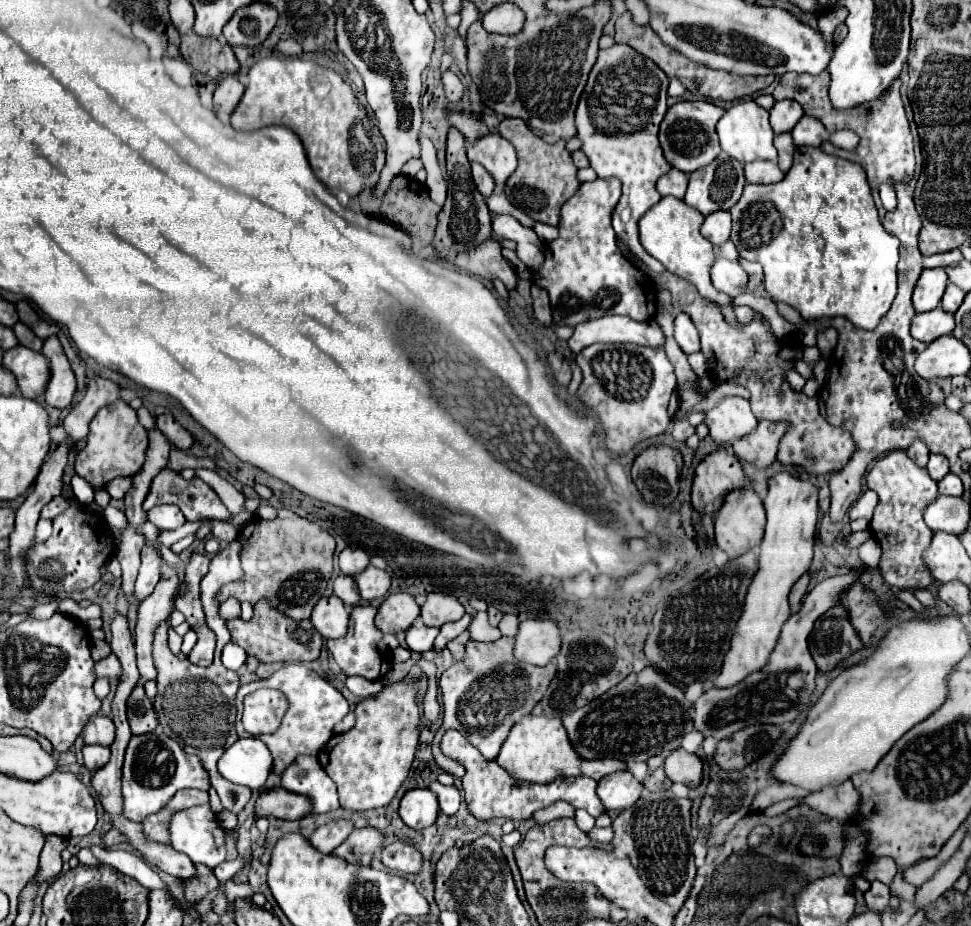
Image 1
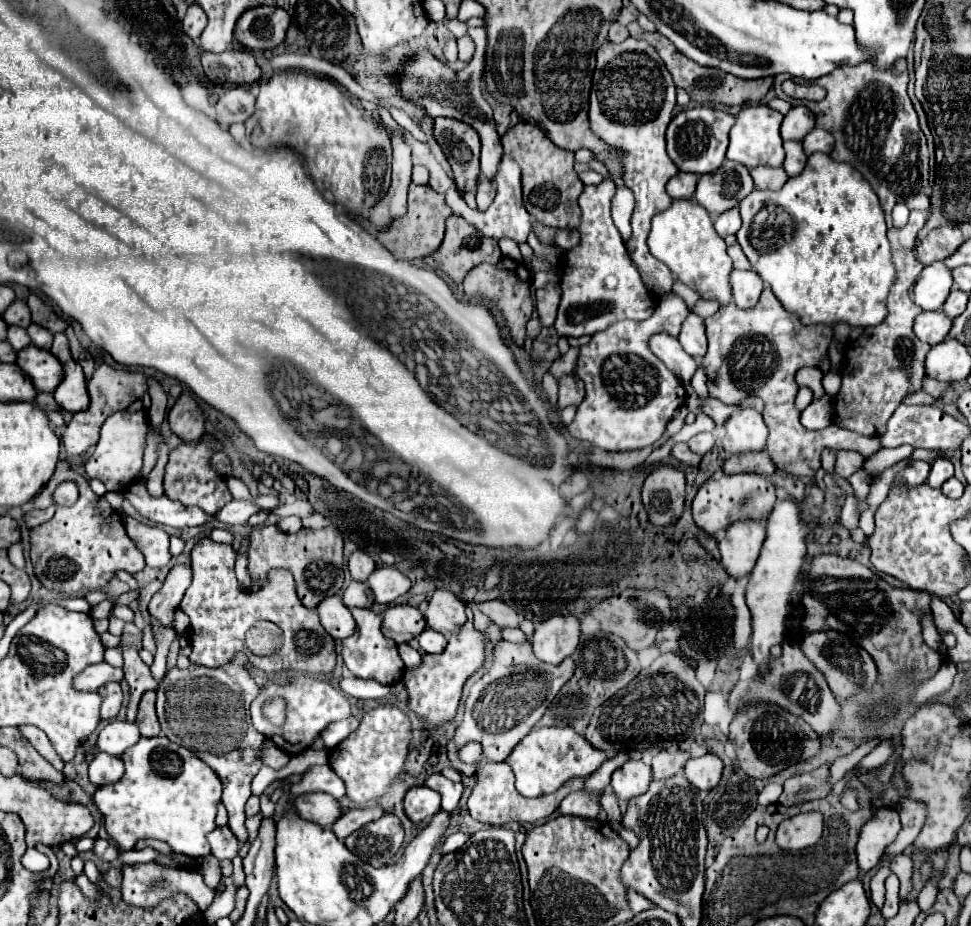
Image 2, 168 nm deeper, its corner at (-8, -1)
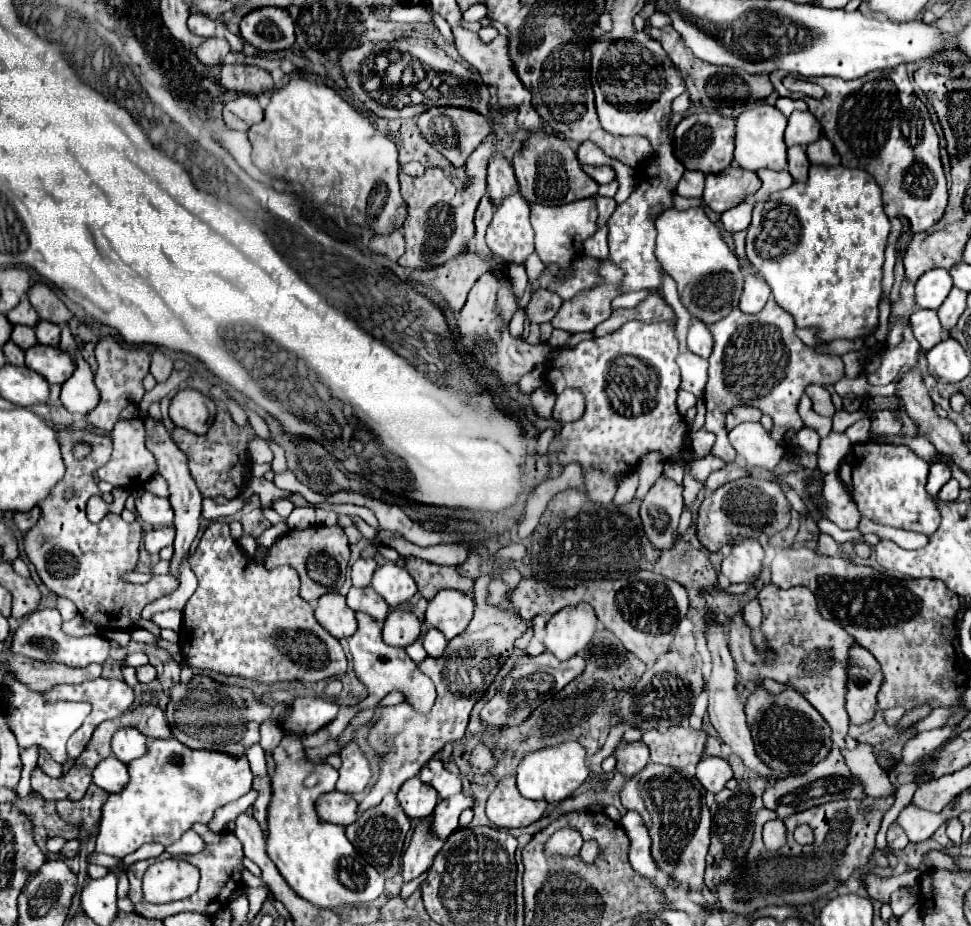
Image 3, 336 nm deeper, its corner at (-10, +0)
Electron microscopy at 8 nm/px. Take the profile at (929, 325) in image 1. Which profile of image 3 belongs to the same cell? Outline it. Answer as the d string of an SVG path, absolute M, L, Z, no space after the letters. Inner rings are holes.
M935 310L913 312L909 316L909 324L911 324L911 330L913 330L917 342L921 344L923 352L931 350L935 344L939 344L943 340L943 330L941 330Z

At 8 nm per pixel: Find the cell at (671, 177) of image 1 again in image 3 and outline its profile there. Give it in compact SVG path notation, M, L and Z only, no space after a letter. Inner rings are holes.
M685 170L683 178L677 184L677 194L685 196L685 198L701 198L703 188L705 188L705 174Z

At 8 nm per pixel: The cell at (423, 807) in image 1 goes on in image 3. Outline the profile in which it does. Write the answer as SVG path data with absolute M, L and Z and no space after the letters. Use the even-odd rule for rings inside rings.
M411 778L403 782L403 786L399 788L397 800L409 818L421 820L433 814L439 802L439 794L435 792L435 788L431 788L429 784L423 784L419 778Z

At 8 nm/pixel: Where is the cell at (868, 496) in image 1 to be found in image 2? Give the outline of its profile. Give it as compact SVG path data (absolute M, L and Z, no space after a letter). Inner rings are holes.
M861 469L861 471L853 473L847 481L849 481L849 485L851 485L851 489L853 489L853 493L859 501L859 513L863 513L867 509L867 495L869 495L869 487L871 487L871 475L865 469Z

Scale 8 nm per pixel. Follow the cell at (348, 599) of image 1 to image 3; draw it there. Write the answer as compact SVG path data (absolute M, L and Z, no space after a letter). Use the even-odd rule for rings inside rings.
M351 588L347 594L347 606L353 612L365 612L371 618L375 618L377 622L383 622L389 614L389 606L387 602L371 588Z

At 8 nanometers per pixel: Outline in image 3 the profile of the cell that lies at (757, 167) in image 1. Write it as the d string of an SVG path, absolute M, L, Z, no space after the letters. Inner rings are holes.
M763 168L763 170L757 170L757 176L759 176L761 182L763 182L763 186L761 186L761 188L757 190L757 194L755 194L755 200L757 200L757 202L767 200L773 192L785 190L785 188L789 188L789 186L793 184L793 178L791 178L791 174L789 174L787 170L777 172L777 170L767 170L767 168Z

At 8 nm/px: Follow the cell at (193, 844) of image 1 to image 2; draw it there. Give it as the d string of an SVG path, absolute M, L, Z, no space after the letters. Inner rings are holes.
M163 735L153 739L141 737L121 759L125 763L123 777L117 783L99 787L93 795L95 805L105 817L105 829L117 841L119 849L133 849L137 839L159 839L169 843L177 853L193 859L211 855L207 835L217 827L215 815L217 801L221 799L221 781L209 765Z

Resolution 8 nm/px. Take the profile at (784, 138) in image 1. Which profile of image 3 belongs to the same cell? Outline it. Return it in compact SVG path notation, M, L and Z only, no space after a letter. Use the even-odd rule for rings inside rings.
M791 146L787 150L787 164L789 164L787 170L795 182L807 182L807 170L811 164L809 164L807 154L801 146Z

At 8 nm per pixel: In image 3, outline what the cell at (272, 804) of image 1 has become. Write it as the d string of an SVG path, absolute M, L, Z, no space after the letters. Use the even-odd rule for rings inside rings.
M327 792L317 800L317 814L333 824L349 826L353 820L357 820L357 802L351 794L343 792Z

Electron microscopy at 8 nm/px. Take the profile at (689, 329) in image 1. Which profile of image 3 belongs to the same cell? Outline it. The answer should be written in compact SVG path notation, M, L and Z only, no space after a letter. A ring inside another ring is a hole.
M695 320L687 332L687 346L693 354L697 354L701 358L709 358L711 350L713 350L713 336L711 336L709 328Z

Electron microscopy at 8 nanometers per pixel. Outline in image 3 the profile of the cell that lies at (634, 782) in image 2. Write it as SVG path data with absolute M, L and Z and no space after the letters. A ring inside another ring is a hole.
M621 740L615 748L617 770L631 778L635 772L641 772L649 762L649 748L643 742L625 742Z

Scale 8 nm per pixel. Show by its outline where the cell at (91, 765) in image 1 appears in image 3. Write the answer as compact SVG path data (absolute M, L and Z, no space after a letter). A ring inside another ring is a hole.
M109 756L109 758L101 760L97 764L97 768L93 770L93 782L99 788L103 788L103 790L107 790L111 794L117 794L129 782L127 766L121 760L115 760L115 756Z

